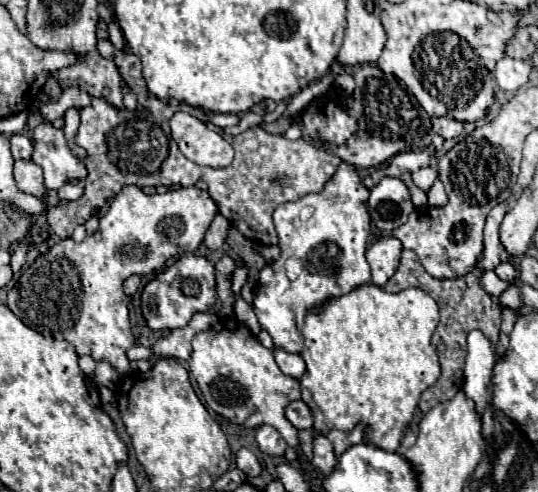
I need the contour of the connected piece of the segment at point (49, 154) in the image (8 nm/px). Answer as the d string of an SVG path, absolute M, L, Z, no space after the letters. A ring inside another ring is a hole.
M41 123L33 131L33 161L43 167L45 183L49 189L59 189L69 179L83 179L85 167L71 153L63 131L53 129L49 123Z

